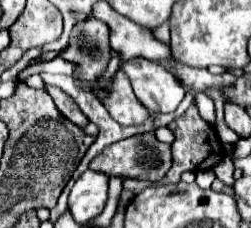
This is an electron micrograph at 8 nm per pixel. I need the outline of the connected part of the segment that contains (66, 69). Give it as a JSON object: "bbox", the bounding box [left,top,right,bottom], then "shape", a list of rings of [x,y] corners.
{"bbox":[17,59,74,81],"shape":[[[52,59],[52,61],[48,61],[48,63],[26,68],[17,75],[17,78],[24,81],[27,77],[42,72],[62,73],[62,75],[70,75],[70,77],[72,77],[72,73],[74,73],[72,67],[74,67],[74,63],[70,63],[70,61],[66,61],[66,59]]]}

